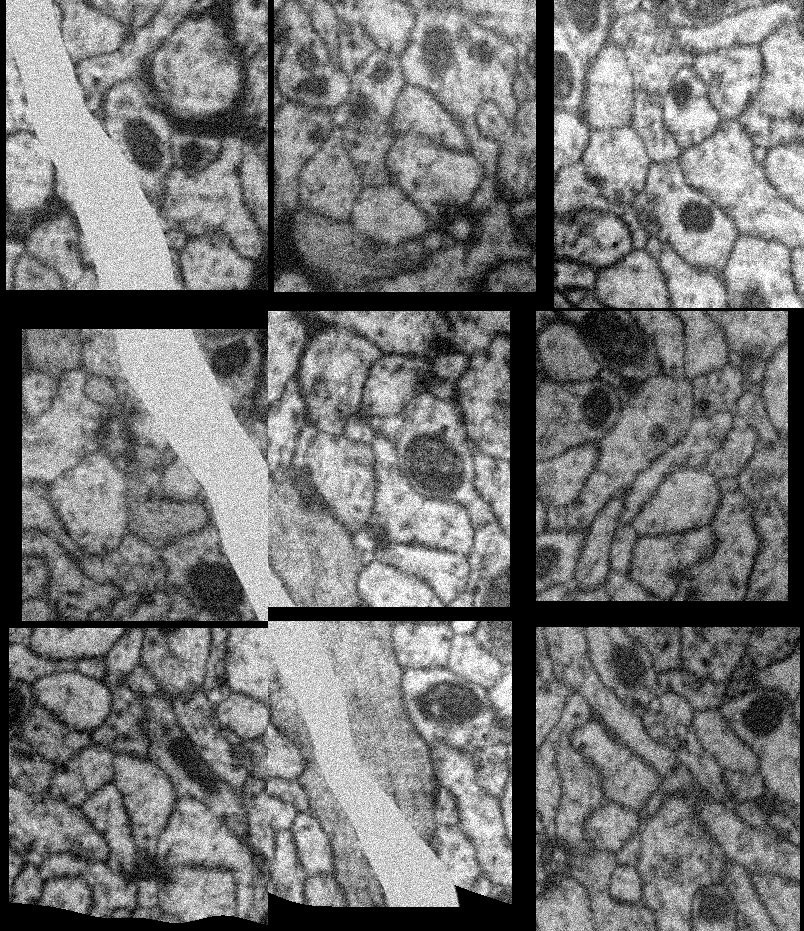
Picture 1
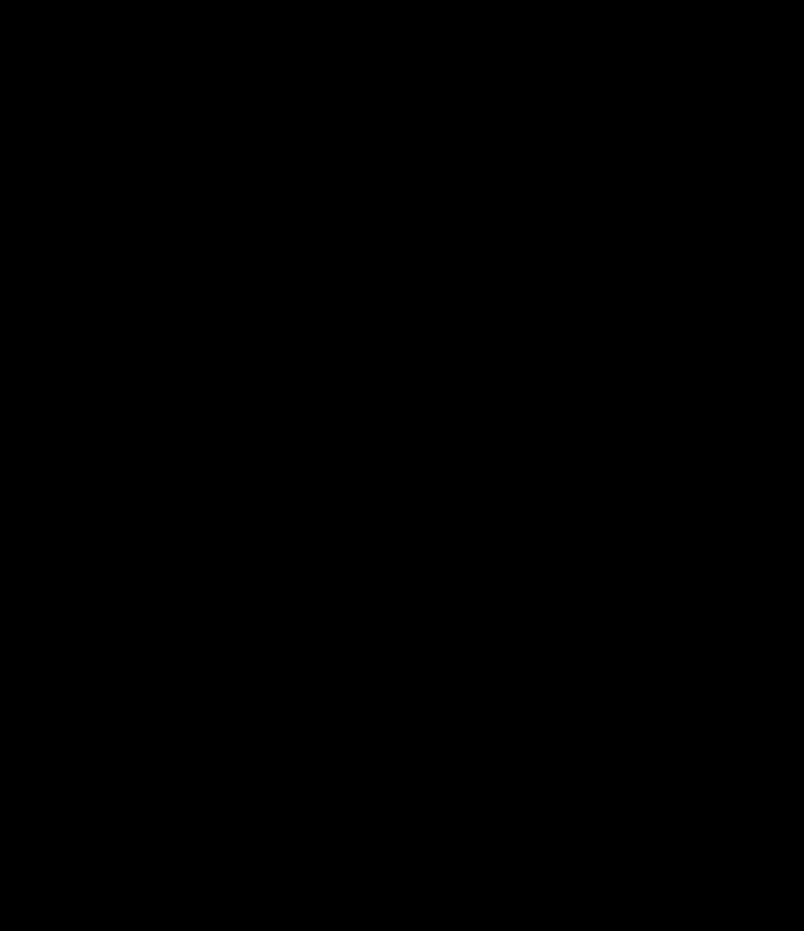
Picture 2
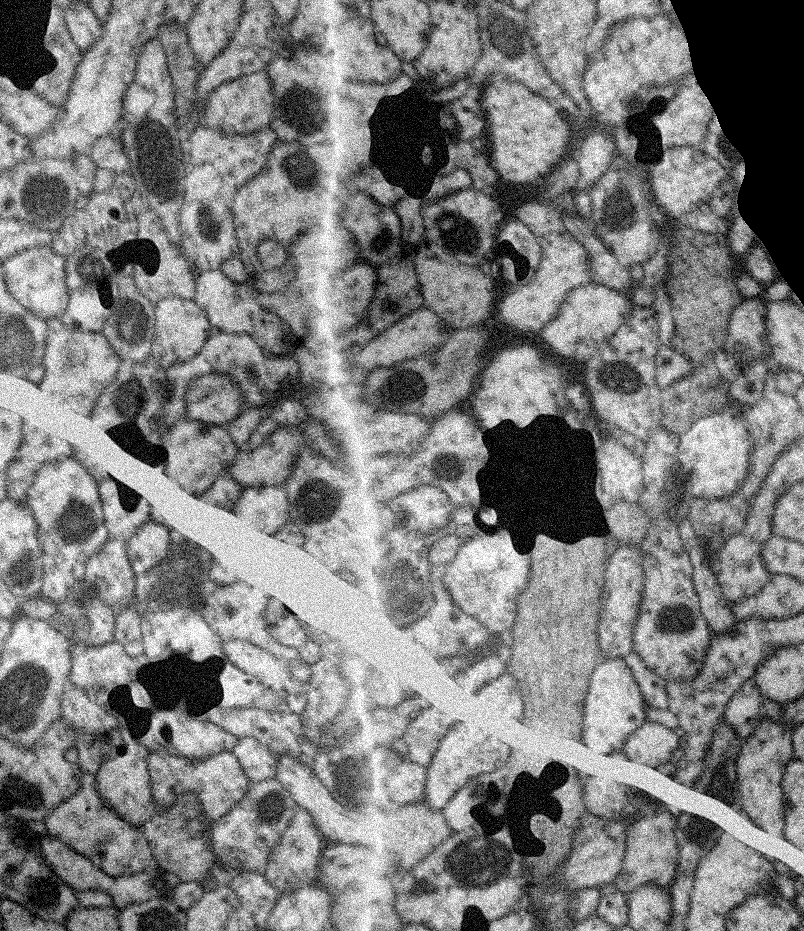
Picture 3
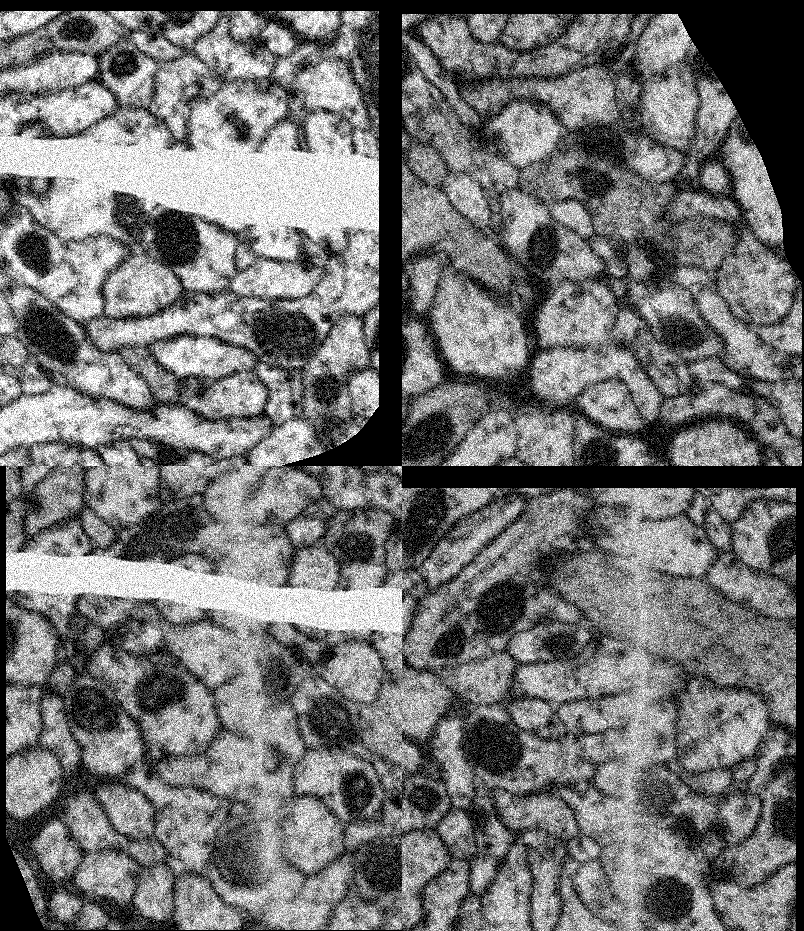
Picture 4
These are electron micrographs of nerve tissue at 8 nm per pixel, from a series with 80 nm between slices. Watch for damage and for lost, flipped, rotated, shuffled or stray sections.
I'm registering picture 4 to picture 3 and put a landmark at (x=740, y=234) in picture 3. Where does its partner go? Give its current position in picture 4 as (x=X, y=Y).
(x=735, y=215)

